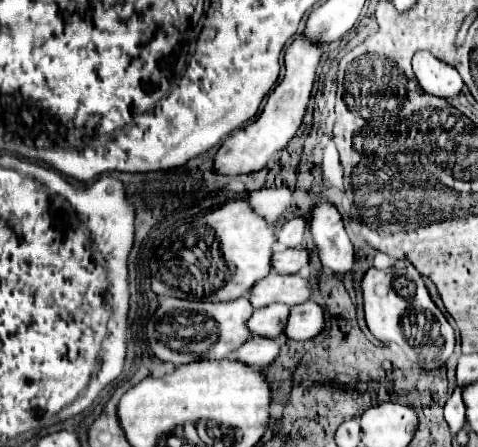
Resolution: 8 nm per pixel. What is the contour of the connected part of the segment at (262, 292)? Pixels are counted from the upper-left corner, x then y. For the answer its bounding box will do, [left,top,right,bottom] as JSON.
[249,271,311,309]

